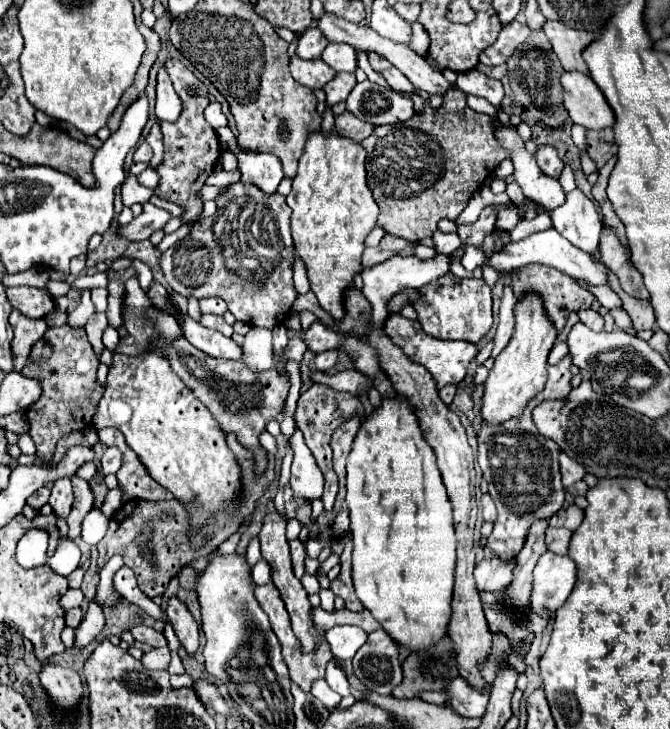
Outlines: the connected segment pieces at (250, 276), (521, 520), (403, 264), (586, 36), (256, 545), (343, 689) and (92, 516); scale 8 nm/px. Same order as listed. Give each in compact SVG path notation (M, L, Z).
M238 181L228 187L218 199L218 211L212 217L198 221L190 233L176 241L166 253L160 255L160 269L166 283L184 297L222 297L228 303L228 311L248 325L274 329L284 321L290 311L292 301L296 299L296 289L292 283L292 265L294 265L294 247L290 237L290 211L286 199L280 193L266 195L252 183Z
M568 355L558 363L548 367L548 381L546 387L530 399L522 415L512 417L498 425L484 423L478 435L478 463L482 467L484 479L488 481L488 493L496 503L498 517L494 521L494 531L488 537L488 547L494 551L494 555L500 555L502 559L516 557L520 553L520 547L524 545L524 535L528 535L528 527L538 517L552 517L564 503L564 487L558 467L560 447L540 435L536 431L536 425L532 423L532 407L540 403L540 399L564 399L573 387L570 385L570 359Z
M436 253L432 259L420 259L416 255L408 257L408 255L396 255L380 265L374 267L366 267L362 271L362 279L364 279L364 295L366 299L372 303L372 313L370 313L370 321L366 325L366 331L372 331L374 327L380 327L384 323L384 319L388 317L388 313L384 311L384 303L390 301L398 291L402 289L420 289L422 285L440 279L442 275L446 275L450 271L450 263L452 263L452 255L444 255L444 253Z
M546 21L544 33L548 35L552 47L556 49L556 55L564 67L564 71L580 71L588 73L588 65L582 59L582 51L596 39L596 35L588 31L576 31L570 27L564 27L560 21Z
M254 537L254 539L250 541L250 545L248 545L246 561L248 561L248 565L250 565L250 567L254 567L260 559L262 559L262 555L260 555L260 541L258 541L258 537Z
M330 659L330 661L328 661L326 677L324 677L324 679L326 679L328 685L330 685L336 693L340 693L342 697L350 695L350 683L348 683L348 677L346 677L344 669L340 667L340 663L338 663L336 659Z
M92 509L82 523L82 539L88 545L96 545L106 535L108 525L110 525L110 519L100 509Z

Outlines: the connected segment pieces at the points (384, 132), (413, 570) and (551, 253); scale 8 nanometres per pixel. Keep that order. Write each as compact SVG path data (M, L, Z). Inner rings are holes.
M450 87L444 93L442 109L432 109L428 99L426 103L420 101L414 107L416 113L406 123L376 127L374 133L362 141L362 147L368 153L368 187L380 207L378 223L382 223L388 233L406 241L432 237L432 233L436 231L436 223L444 217L458 219L458 215L466 209L470 197L482 187L486 177L492 175L496 165L508 157L508 151L500 143L496 143L498 139L494 131L498 127L498 119L470 109L464 91Z
M400 395L396 399L384 399L380 409L376 409L370 417L366 417L366 421L362 423L362 427L352 443L346 471L348 471L346 503L350 509L350 531L352 531L352 541L354 541L352 581L354 581L356 595L360 599L360 603L374 615L374 619L380 623L380 627L390 635L390 639L394 643L410 649L412 653L424 651L430 645L436 645L446 635L446 627L450 623L450 615L452 615L450 601L452 601L454 563L456 563L456 535L454 535L454 523L452 523L452 505L444 491L444 483L442 483L440 471L436 467L436 457L432 455L432 449L428 447L428 443L424 443L424 437L420 435L420 427L416 427L416 419L412 419L412 411L408 411L408 403L404 403L404 399L400 399Z
M548 229L548 231L538 231L538 233L532 233L530 237L522 239L522 241L510 241L506 245L502 245L500 249L494 247L492 253L488 255L484 251L484 247L474 247L474 245L466 245L462 255L460 255L460 261L462 261L462 267L466 271L474 271L476 267L482 267L482 265L490 265L494 267L498 273L500 271L514 271L514 269L520 269L524 265L530 265L530 263L540 263L540 265L548 265L548 267L554 267L558 271L564 271L566 275L578 279L578 281L584 281L586 285L606 285L606 267L602 263L596 263L588 253L572 247L572 243L568 243L568 239L564 239L556 229Z

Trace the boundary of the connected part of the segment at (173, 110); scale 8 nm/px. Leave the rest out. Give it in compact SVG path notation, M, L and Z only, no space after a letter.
M162 65L158 69L158 85L156 85L156 117L166 121L176 121L180 115L180 99L174 93L170 75Z

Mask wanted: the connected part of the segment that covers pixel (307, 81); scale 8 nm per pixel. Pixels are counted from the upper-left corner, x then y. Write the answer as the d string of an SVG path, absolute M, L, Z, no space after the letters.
M298 55L292 57L290 71L292 71L292 77L308 89L322 89L330 79L336 77L336 71L328 67L322 59L304 61Z

